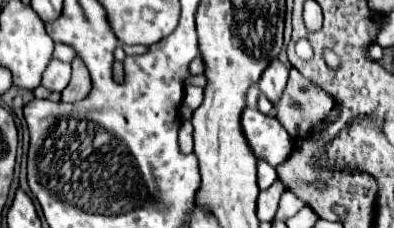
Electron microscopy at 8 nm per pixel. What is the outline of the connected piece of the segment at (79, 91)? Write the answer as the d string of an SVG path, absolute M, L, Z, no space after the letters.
M75 57L71 65L73 65L73 77L61 93L61 101L65 101L65 103L75 103L75 101L87 97L87 91L91 91L91 79L89 79L89 71L87 71L85 63L79 57Z

